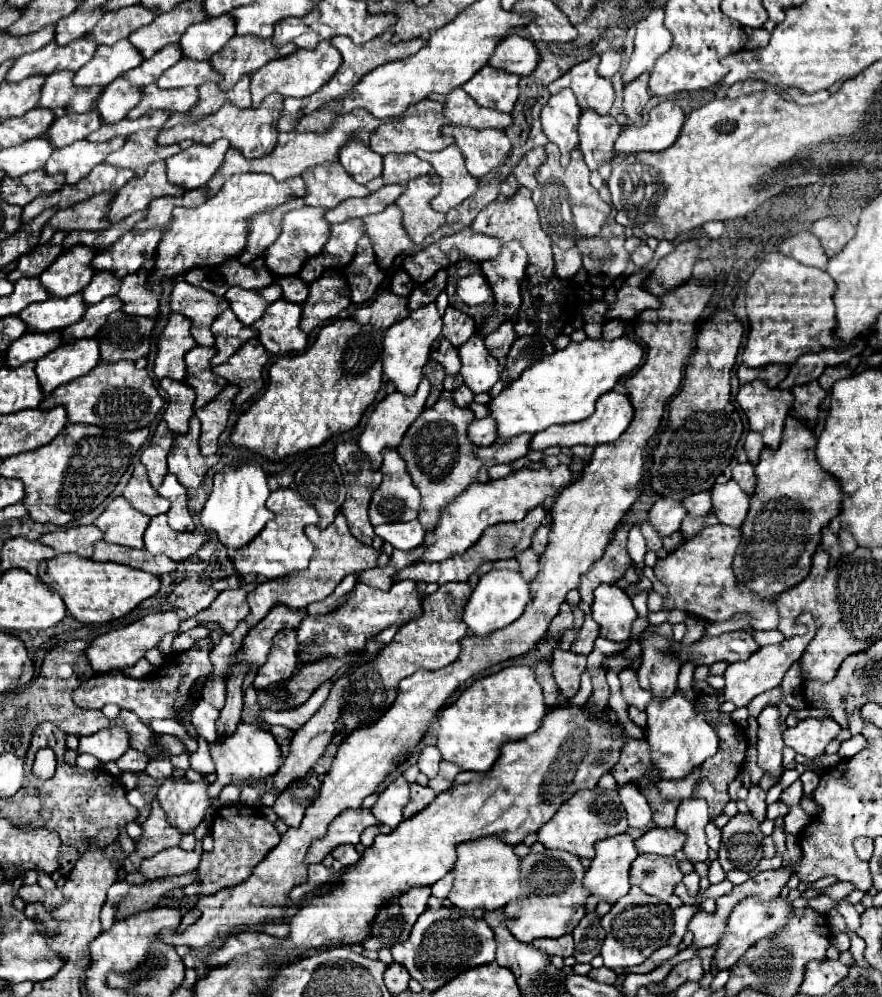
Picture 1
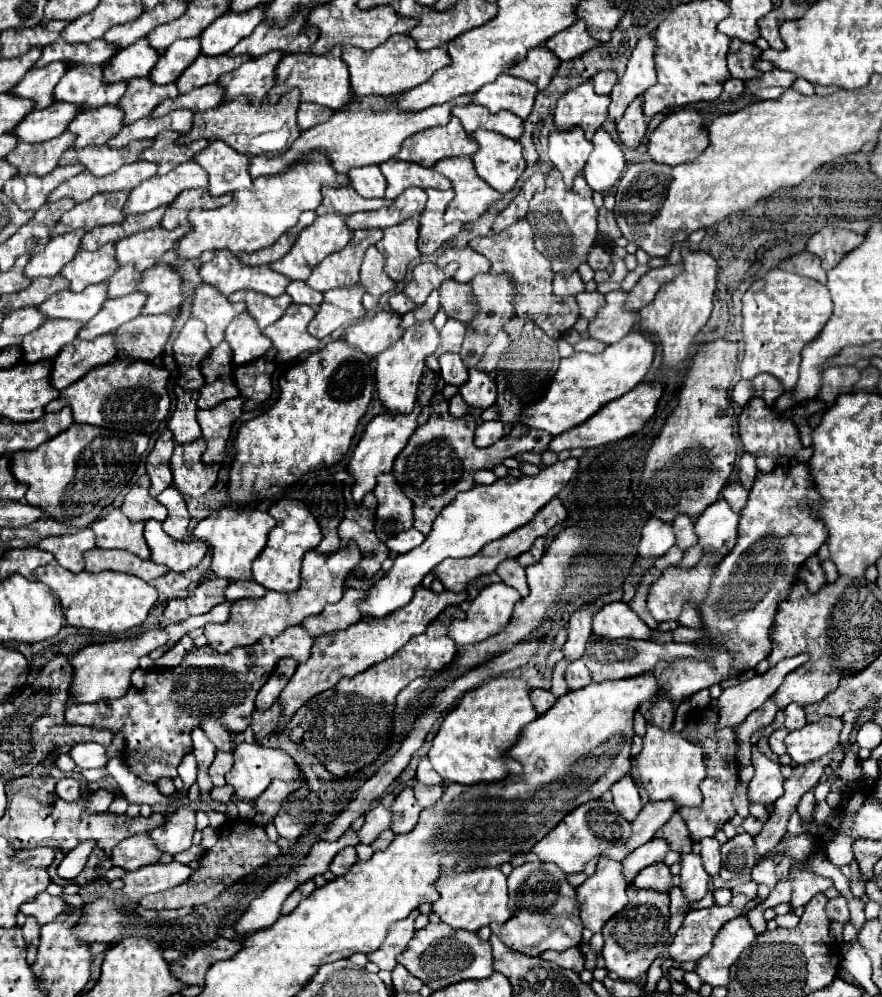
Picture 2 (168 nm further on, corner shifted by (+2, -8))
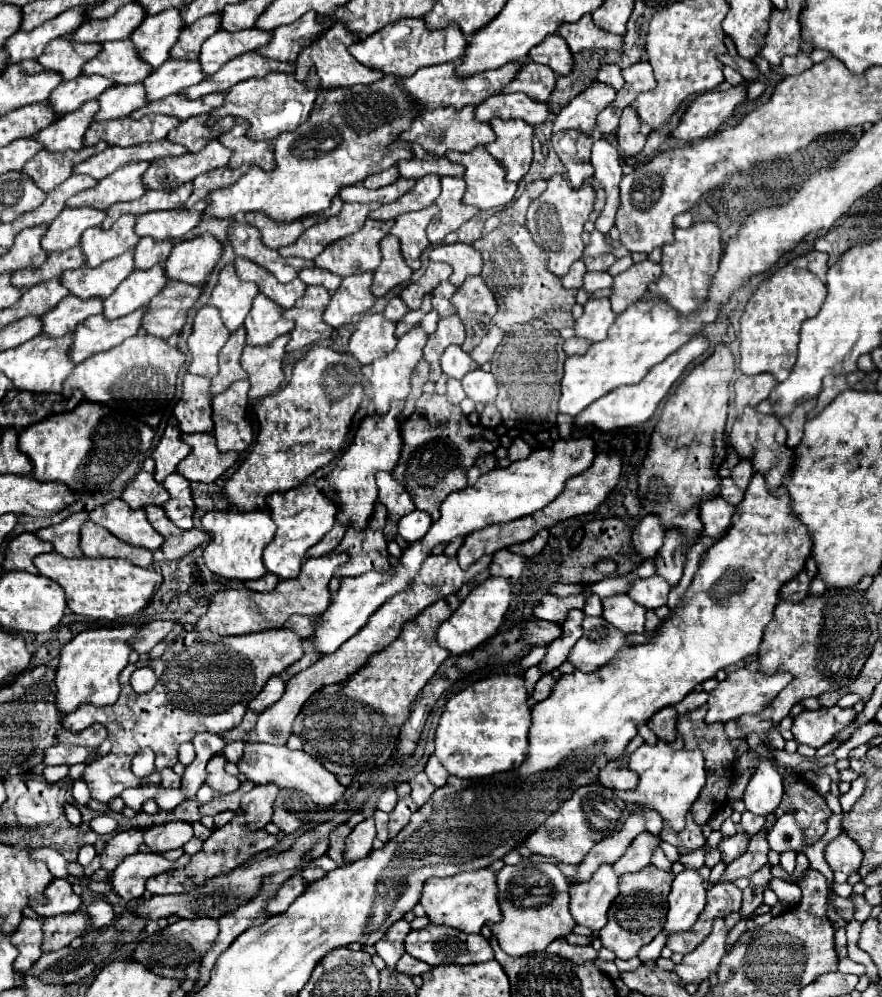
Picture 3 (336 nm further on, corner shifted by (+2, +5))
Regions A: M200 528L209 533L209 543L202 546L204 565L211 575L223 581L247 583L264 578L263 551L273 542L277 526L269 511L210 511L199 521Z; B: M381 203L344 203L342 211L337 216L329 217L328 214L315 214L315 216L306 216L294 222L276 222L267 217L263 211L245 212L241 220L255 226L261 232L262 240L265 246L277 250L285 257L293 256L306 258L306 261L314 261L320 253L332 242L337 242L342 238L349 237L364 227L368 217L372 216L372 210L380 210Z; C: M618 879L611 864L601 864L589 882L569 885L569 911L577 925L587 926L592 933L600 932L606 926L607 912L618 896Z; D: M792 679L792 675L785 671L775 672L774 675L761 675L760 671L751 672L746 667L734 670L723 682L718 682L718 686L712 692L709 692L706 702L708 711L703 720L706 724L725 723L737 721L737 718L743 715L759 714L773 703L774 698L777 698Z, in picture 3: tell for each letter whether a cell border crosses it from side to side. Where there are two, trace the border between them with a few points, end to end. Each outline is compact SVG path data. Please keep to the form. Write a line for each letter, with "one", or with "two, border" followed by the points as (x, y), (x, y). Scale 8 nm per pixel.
A: one
B: two, border (329, 217), (325, 220), (317, 221), (308, 227), (295, 241), (277, 250)
C: one
D: one

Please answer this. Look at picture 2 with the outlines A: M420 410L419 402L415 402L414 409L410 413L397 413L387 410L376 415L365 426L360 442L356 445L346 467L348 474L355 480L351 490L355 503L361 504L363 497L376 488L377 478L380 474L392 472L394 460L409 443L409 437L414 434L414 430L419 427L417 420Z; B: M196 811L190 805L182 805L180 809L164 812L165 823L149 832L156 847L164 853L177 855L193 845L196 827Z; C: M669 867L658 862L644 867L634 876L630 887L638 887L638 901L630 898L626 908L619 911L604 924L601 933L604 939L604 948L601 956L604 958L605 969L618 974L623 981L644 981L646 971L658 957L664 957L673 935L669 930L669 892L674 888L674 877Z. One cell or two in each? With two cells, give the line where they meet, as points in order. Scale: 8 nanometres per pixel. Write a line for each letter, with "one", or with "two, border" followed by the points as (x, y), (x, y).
A: one
B: one
C: two, border (640, 892), (645, 889), (652, 889), (668, 894)

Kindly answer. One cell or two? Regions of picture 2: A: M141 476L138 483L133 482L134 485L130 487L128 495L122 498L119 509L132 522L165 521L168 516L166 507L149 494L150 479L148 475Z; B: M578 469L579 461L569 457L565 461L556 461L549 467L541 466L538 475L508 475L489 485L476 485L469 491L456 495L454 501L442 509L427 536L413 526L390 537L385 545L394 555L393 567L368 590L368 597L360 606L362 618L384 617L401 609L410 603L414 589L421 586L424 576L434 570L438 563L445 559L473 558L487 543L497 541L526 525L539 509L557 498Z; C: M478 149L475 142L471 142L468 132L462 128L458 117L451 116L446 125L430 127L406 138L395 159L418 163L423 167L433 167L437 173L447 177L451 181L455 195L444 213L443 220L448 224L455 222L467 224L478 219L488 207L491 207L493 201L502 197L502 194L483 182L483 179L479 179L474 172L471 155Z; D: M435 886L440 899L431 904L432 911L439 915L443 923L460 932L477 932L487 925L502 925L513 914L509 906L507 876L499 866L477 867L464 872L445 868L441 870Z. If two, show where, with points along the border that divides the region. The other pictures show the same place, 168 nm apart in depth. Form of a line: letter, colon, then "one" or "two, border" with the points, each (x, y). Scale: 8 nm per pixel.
A: one
B: two, border (425, 536), (418, 546), (402, 554), (397, 553), (394, 555)
C: two, border (470, 156), (449, 156), (438, 160), (432, 166)
D: one

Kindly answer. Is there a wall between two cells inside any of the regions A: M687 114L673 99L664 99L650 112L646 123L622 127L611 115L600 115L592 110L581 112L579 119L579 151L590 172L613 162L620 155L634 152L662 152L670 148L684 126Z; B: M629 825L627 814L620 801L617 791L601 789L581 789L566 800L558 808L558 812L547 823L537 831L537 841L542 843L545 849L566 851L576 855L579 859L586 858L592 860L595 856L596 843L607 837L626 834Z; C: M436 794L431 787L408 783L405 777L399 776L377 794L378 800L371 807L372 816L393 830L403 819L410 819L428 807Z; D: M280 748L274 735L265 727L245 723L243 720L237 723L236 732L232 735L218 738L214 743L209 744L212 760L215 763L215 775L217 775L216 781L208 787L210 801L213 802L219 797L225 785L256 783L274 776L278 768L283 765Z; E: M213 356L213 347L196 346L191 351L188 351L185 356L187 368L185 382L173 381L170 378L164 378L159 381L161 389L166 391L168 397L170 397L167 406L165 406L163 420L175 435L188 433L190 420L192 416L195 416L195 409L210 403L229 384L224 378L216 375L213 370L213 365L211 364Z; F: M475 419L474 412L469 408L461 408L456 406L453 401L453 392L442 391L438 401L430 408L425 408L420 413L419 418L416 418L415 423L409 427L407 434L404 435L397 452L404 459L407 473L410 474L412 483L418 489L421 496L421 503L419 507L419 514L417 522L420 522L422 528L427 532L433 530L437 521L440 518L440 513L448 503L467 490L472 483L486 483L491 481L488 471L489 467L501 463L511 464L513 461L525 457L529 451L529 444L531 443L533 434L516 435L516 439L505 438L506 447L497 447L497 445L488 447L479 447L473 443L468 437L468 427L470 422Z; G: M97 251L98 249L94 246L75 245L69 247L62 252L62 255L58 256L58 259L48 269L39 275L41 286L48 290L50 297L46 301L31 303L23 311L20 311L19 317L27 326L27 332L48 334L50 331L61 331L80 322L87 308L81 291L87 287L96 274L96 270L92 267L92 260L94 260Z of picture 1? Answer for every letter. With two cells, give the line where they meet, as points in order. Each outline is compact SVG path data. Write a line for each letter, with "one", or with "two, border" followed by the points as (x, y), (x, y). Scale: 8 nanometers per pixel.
A: two, border (624, 127), (614, 143), (615, 150), (620, 154)
B: one
C: two, border (411, 784), (409, 798), (402, 810), (402, 815), (405, 818)
D: one
E: two, border (184, 382), (195, 392), (193, 400), (195, 408)
F: one
G: two, border (80, 292), (67, 297), (50, 296)

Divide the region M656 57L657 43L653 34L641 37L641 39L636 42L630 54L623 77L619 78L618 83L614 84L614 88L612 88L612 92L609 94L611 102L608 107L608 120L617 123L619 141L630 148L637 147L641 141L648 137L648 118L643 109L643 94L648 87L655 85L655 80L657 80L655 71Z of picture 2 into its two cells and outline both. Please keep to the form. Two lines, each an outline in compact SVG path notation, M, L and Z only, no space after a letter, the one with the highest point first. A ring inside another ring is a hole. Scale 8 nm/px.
M653 34L641 37L636 42L627 62L622 78L614 84L608 107L608 120L618 122L630 103L644 91L655 85L657 74L655 71L655 58L657 57L657 43Z
M638 96L623 113L622 118L616 122L620 142L630 148L637 147L648 137L648 118L643 109L643 96Z

